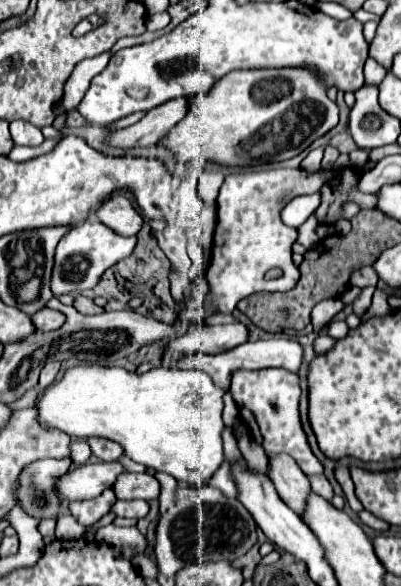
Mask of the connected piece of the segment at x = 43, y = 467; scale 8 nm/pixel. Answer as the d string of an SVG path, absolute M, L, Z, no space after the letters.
M41 459L27 465L17 481L17 505L31 517L57 519L61 515L61 501L55 493L55 477L61 477L69 469L69 459Z

